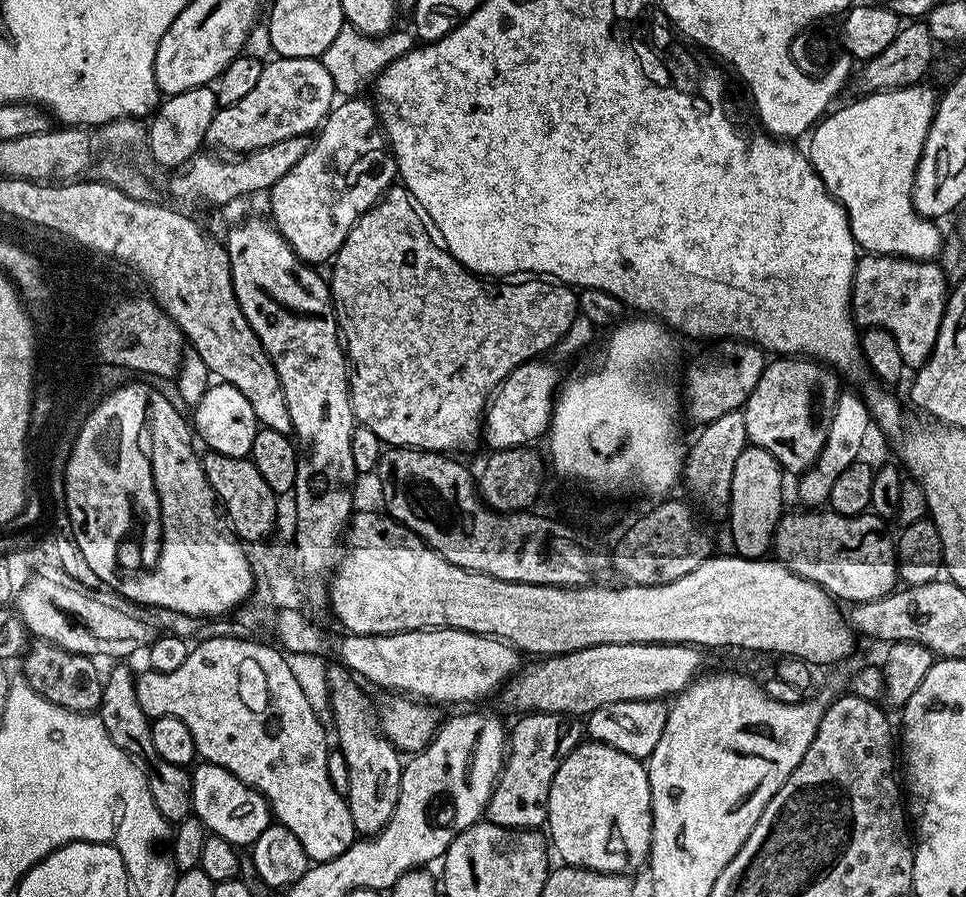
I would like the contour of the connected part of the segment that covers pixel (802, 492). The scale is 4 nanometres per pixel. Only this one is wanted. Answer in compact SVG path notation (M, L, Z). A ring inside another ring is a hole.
M841 391L836 403L836 413L830 422L828 441L822 446L822 454L812 467L807 468L799 477L796 484L796 496L801 500L803 507L808 510L816 510L827 505L830 489L834 487L834 481L846 466L850 466L855 460L861 459L860 451L864 448L864 439L868 436L868 427L873 427L872 415L868 413L868 406L864 403L864 397L859 391Z

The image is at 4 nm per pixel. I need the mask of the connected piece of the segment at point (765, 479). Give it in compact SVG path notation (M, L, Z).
M753 444L744 448L734 464L731 479L731 498L726 509L730 516L730 538L733 551L748 559L761 559L767 555L775 537L776 527L784 515L783 469L769 451Z

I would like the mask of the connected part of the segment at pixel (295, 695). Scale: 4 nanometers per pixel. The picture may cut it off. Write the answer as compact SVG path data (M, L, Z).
M213 634L201 639L197 643L200 645L189 651L186 662L182 662L178 670L144 670L136 676L138 706L142 706L149 718L178 718L178 722L183 722L190 734L194 734L196 751L207 763L228 768L230 774L257 788L272 807L275 823L286 826L286 830L302 842L302 850L306 850L309 861L321 864L333 860L338 854L346 854L348 847L356 843L358 833L350 818L346 797L338 794L330 782L329 733L328 736L324 733L299 678L292 673L289 657L279 647L271 648L268 642L251 639Z

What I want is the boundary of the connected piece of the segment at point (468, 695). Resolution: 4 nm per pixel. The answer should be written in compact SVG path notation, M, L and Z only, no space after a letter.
M423 628L377 636L344 634L341 637L339 663L361 681L436 706L464 704L467 700L480 700L491 692L499 693L522 667L521 653L507 640L461 628Z

